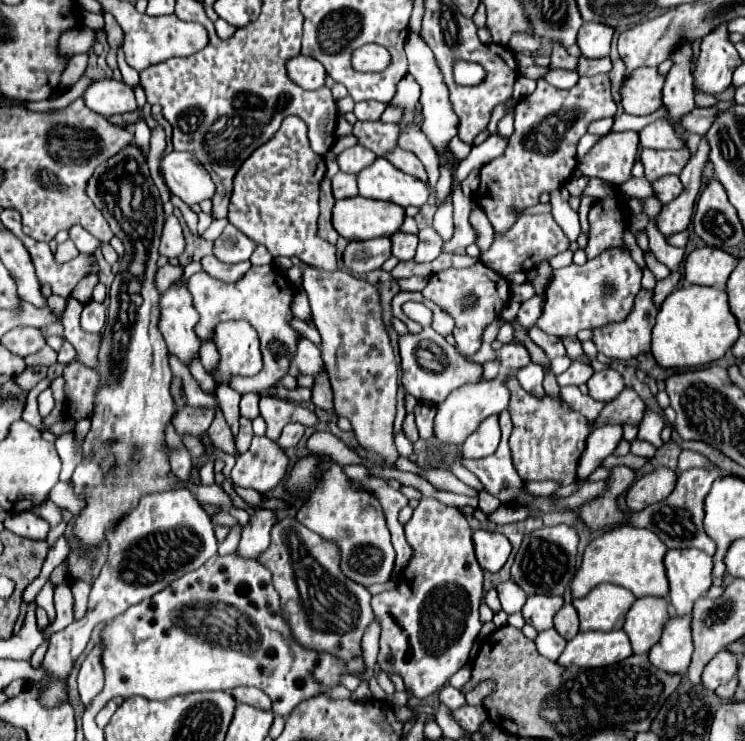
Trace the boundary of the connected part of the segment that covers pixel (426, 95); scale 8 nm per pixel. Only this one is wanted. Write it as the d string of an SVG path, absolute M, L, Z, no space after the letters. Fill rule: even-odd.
M410 33L408 41L406 41L406 57L408 57L408 73L414 75L414 79L422 85L422 95L420 95L420 107L422 107L422 113L424 113L422 131L426 133L428 141L432 143L432 147L438 153L438 159L440 159L440 179L438 179L438 185L436 185L436 205L439 207L444 201L442 199L448 195L450 185L452 185L452 163L448 159L448 145L450 145L450 139L456 137L456 133L458 133L456 131L458 117L452 111L452 105L448 101L448 89L442 81L442 73L436 65L436 59L434 59L432 51L428 49L428 45L422 41L420 35Z

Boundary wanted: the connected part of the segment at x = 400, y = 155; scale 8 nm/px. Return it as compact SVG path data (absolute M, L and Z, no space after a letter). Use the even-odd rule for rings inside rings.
M394 149L392 153L386 155L386 159L388 159L394 167L402 169L404 173L408 173L408 175L416 177L418 181L424 181L424 185L428 185L426 169L424 169L424 165L420 163L420 159L418 159L416 155L412 155L412 153L408 153L408 151L402 151L402 149Z

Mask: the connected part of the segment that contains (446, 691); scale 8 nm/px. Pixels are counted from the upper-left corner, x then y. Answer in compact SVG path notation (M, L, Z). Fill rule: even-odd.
M446 685L440 693L440 701L444 705L448 705L450 709L460 709L466 705L466 699L464 699L464 693L460 689L454 689L452 685Z

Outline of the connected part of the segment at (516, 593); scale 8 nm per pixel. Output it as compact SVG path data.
M506 581L506 583L500 583L496 587L498 591L498 599L502 603L502 609L510 615L510 613L518 613L524 605L524 599L526 599L526 593L514 583L514 581Z

